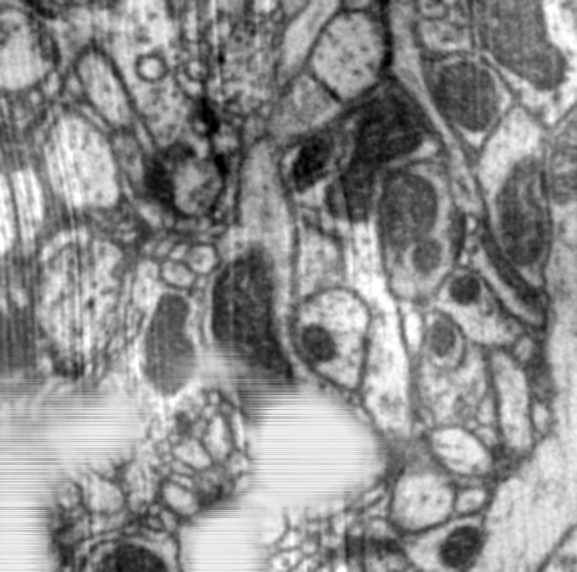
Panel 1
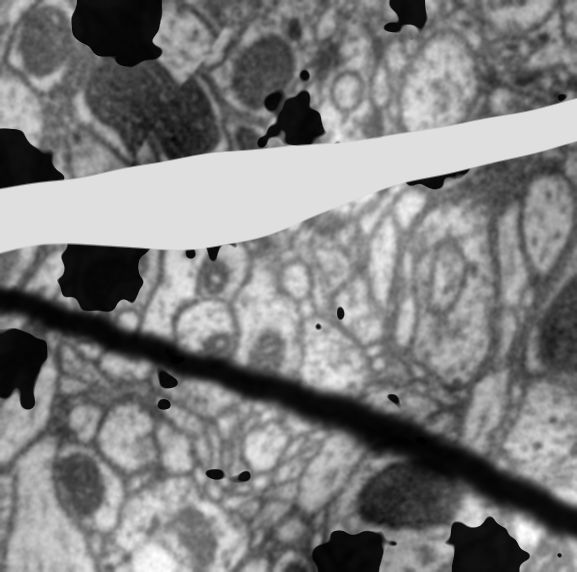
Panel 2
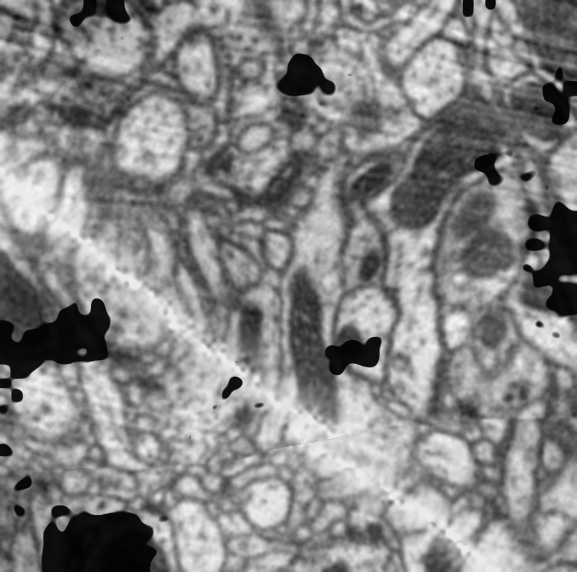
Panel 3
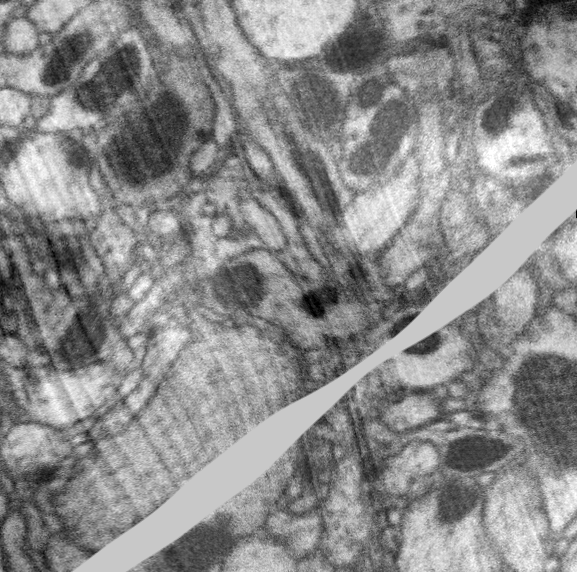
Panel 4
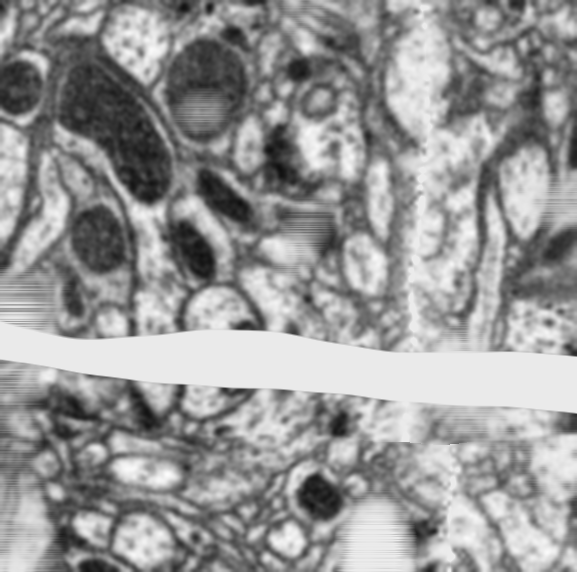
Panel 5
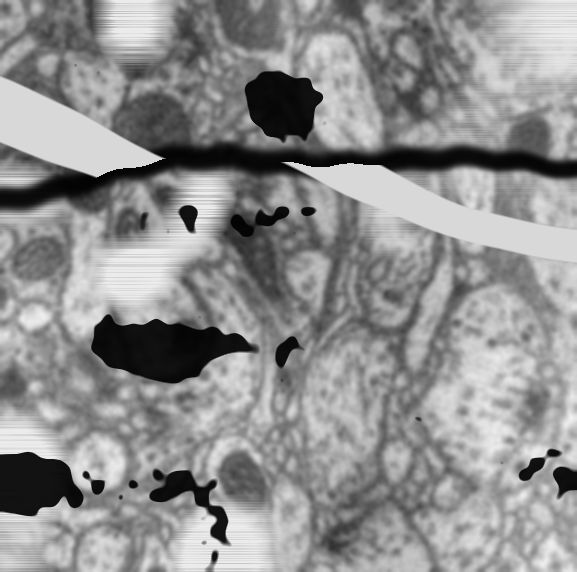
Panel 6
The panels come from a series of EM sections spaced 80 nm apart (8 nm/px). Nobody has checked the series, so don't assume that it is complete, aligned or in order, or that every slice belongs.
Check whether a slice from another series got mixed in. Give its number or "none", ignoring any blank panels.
4

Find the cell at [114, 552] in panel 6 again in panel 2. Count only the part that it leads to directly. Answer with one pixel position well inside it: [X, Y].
[126, 433]

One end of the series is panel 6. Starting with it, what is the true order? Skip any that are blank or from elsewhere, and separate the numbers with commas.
6, 5, 2, 3, 1

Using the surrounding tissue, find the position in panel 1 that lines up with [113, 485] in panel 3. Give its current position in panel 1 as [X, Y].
[106, 499]

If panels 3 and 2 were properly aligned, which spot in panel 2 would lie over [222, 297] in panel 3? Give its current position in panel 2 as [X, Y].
[378, 328]

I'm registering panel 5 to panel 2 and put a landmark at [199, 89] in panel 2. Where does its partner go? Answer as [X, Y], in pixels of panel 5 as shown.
[146, 118]

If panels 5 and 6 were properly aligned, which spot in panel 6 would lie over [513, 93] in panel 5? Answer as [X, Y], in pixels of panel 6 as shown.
[449, 136]

